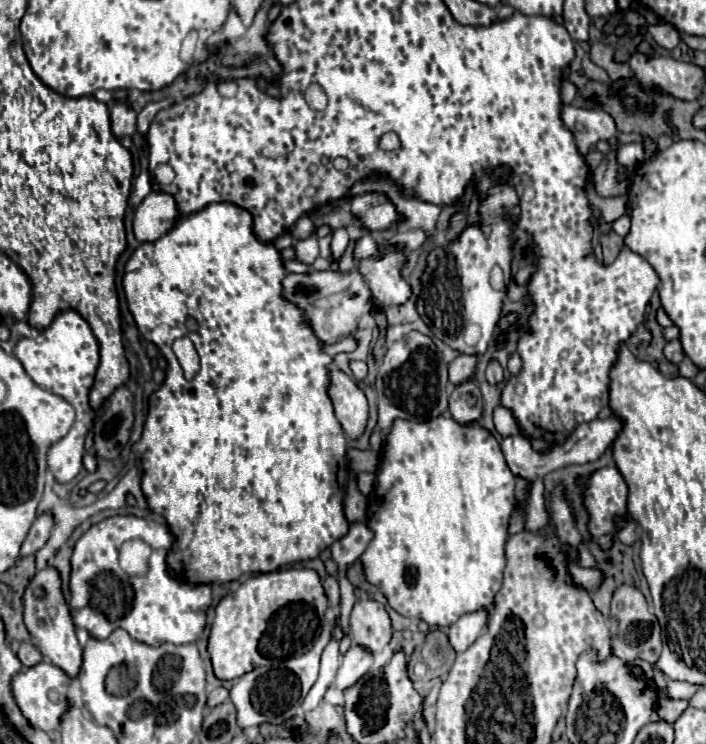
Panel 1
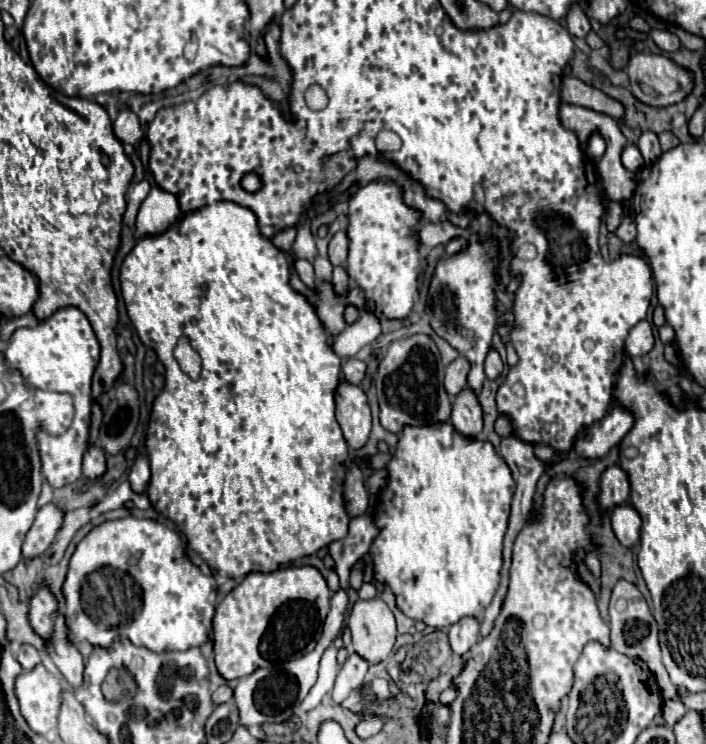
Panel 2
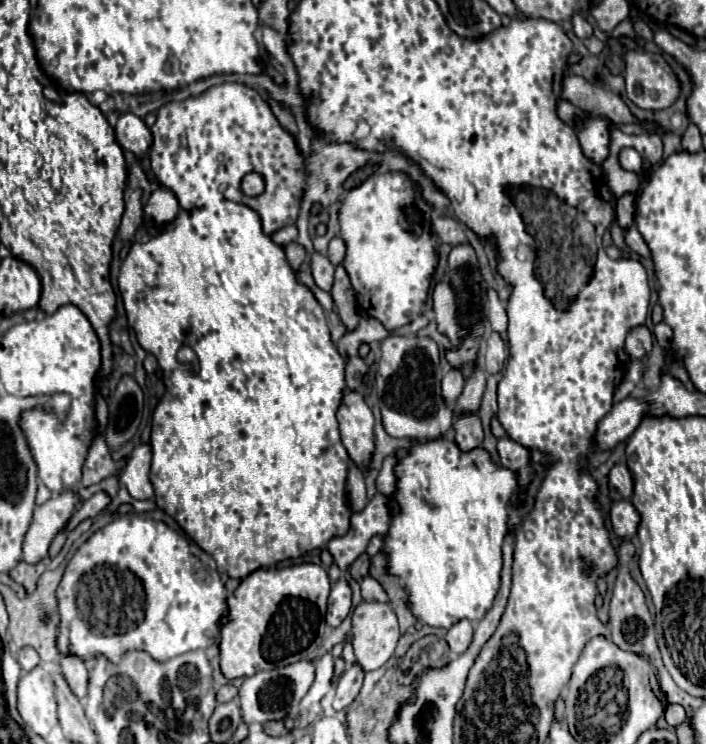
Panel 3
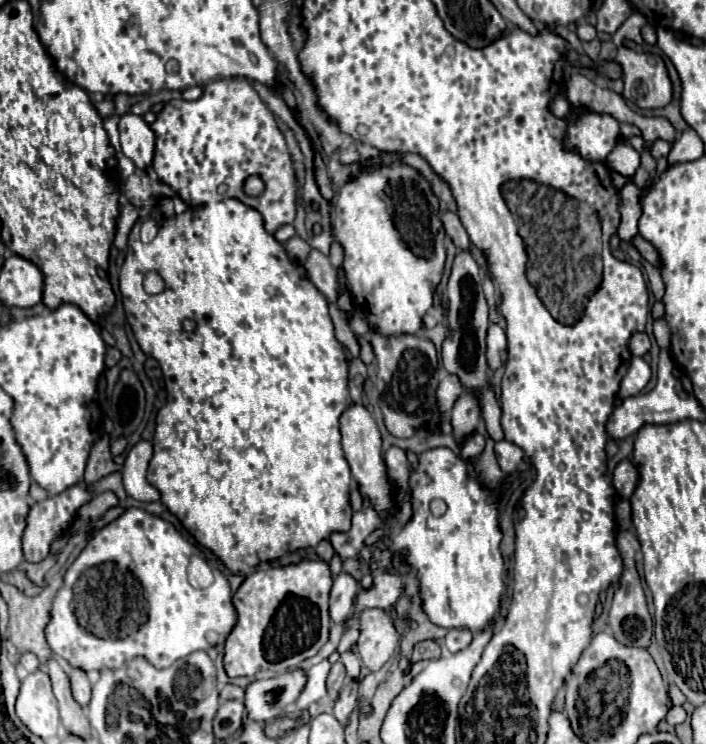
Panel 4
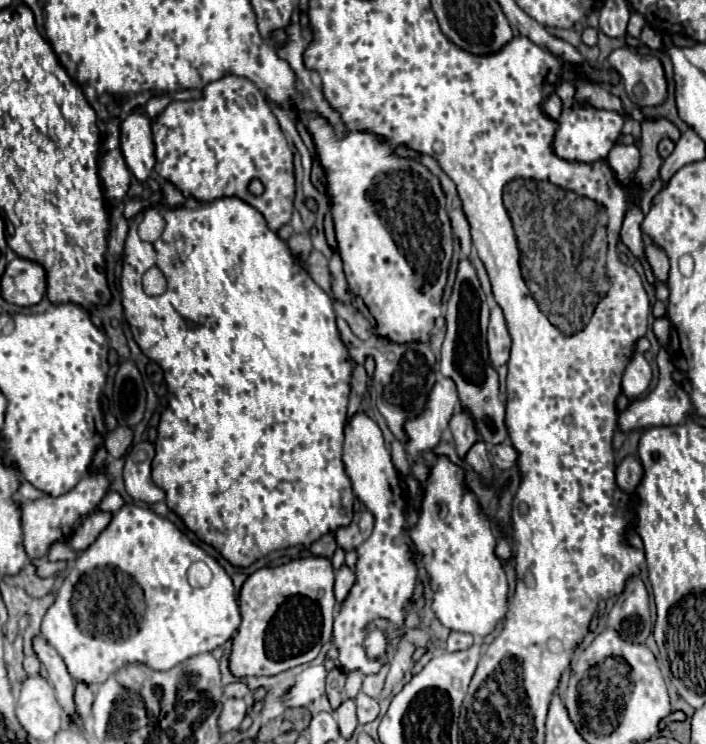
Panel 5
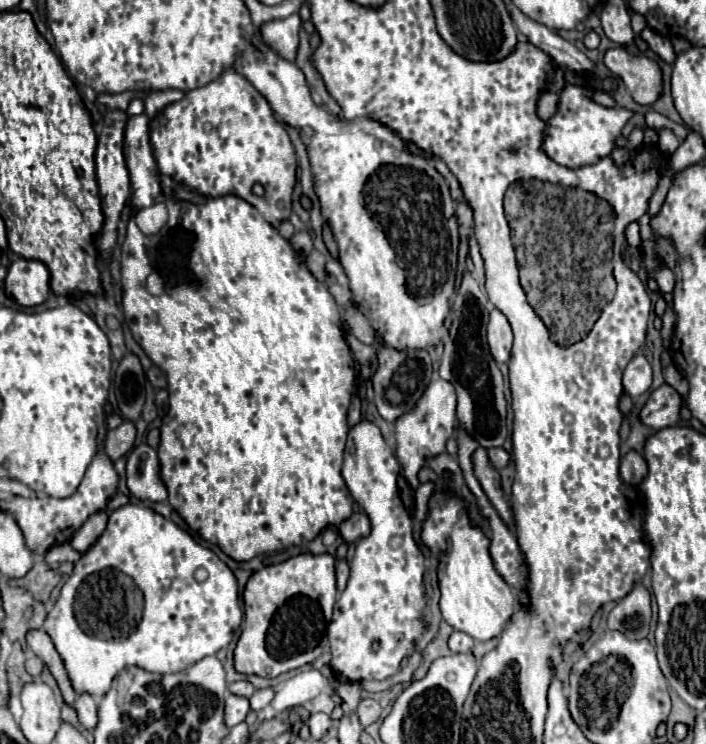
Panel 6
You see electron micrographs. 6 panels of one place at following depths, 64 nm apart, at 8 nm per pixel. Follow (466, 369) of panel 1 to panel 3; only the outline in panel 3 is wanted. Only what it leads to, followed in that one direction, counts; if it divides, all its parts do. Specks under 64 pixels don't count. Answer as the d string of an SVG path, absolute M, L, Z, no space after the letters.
M450 370L444 378L442 378L442 398L446 400L448 406L452 406L452 402L460 396L464 388L464 374Z

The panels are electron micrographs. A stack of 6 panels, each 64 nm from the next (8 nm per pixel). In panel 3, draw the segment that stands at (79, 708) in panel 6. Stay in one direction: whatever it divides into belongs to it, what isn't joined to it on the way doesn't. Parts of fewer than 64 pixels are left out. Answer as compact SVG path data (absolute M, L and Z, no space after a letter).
M64 656L62 662L62 674L70 686L70 690L78 696L78 698L84 698L88 694L88 668L84 666L82 660L76 660L76 656Z

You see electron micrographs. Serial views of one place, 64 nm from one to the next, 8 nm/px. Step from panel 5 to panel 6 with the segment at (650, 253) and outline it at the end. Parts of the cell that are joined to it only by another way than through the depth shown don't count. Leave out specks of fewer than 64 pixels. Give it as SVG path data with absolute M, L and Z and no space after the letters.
M660 268L656 270L656 282L658 282L658 288L662 294L672 294L674 292L674 286L676 286L676 278L674 278L674 272L668 270L668 268Z

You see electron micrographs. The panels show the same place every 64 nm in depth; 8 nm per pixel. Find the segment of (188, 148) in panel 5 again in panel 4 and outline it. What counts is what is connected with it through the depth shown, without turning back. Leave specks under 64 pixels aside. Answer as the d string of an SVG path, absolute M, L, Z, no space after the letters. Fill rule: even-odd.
M224 78L214 80L204 86L204 92L198 100L170 100L164 104L162 112L152 124L156 134L156 150L152 168L158 178L168 184L184 202L200 206L210 202L218 194L220 186L226 186L228 198L238 198L240 202L256 208L264 216L264 226L268 232L276 232L284 224L292 224L296 216L296 174L292 168L292 158L286 140L276 124L274 114L268 110L264 100L258 96L254 86L246 78ZM248 176L260 176L266 184L266 190L258 198L248 198L244 192L244 180Z

